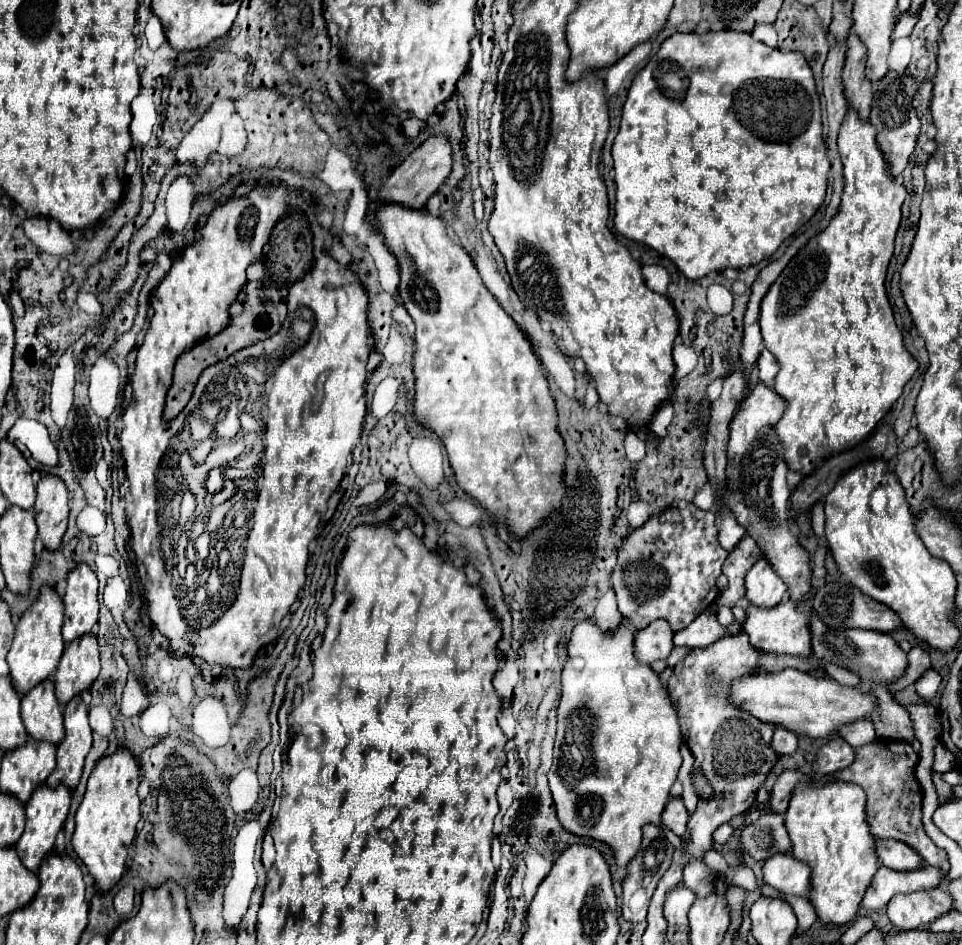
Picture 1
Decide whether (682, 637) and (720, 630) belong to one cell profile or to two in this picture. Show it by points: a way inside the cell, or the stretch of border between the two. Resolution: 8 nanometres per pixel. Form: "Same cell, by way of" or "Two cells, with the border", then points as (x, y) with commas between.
Same cell, by way of (691, 635)

